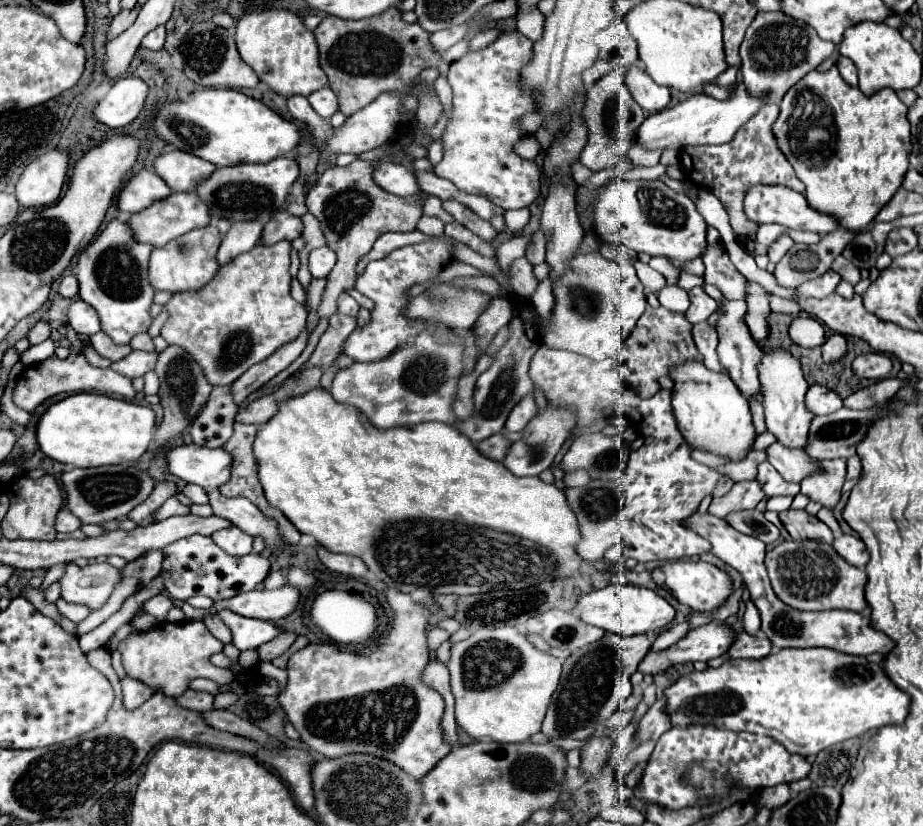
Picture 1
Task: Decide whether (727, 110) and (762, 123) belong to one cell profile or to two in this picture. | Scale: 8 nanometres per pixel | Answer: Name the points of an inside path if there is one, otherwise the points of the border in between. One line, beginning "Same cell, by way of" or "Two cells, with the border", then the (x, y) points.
Two cells, with the border (679, 152), (682, 149), (689, 148), (689, 146), (723, 145), (730, 142), (734, 135), (768, 103)

